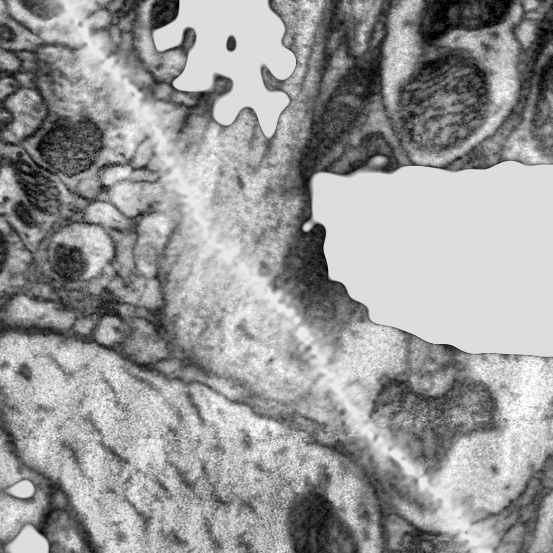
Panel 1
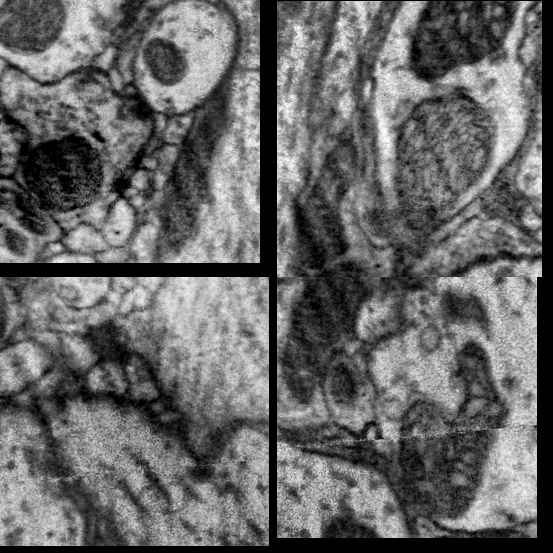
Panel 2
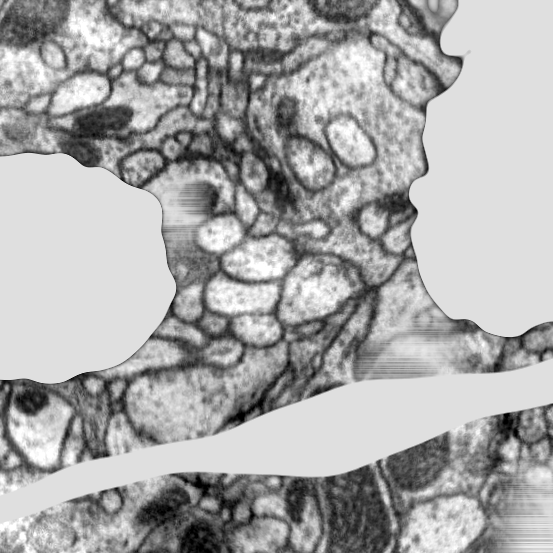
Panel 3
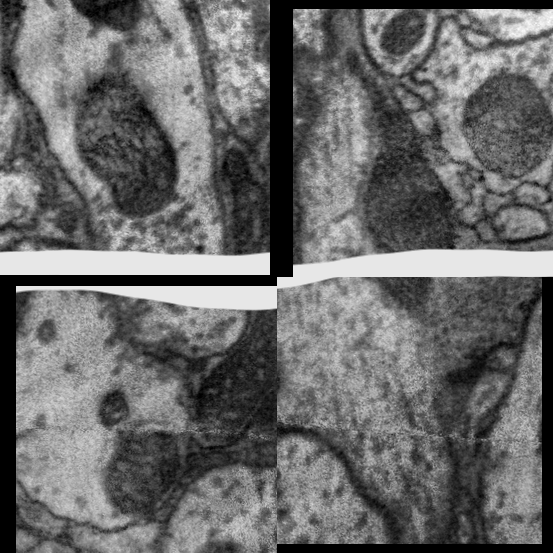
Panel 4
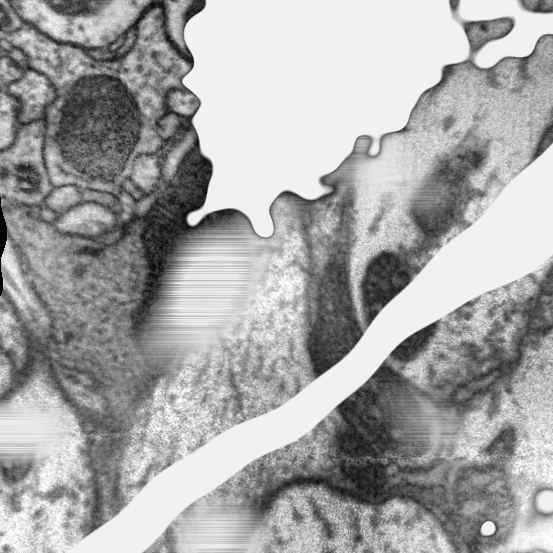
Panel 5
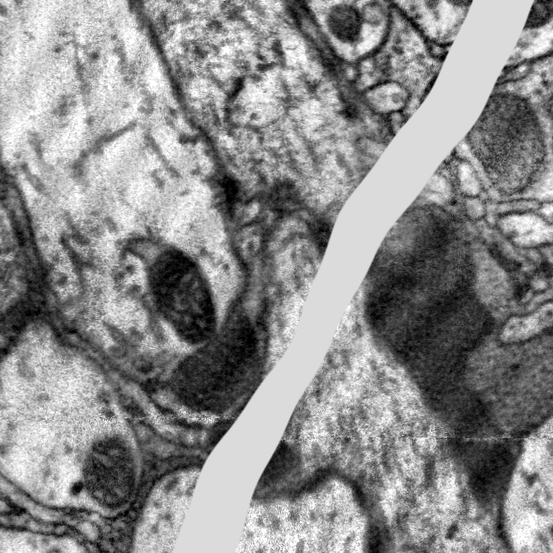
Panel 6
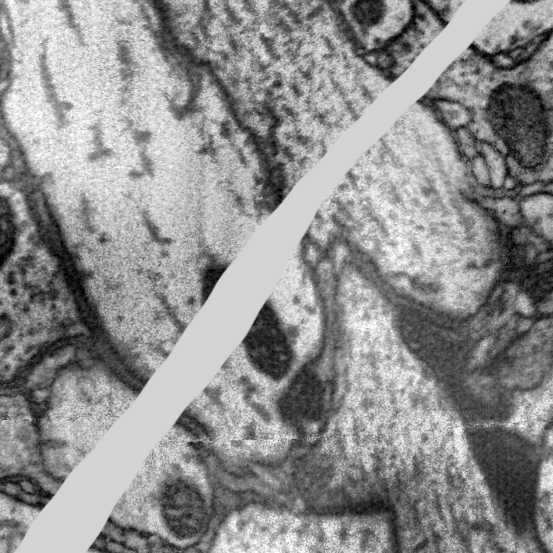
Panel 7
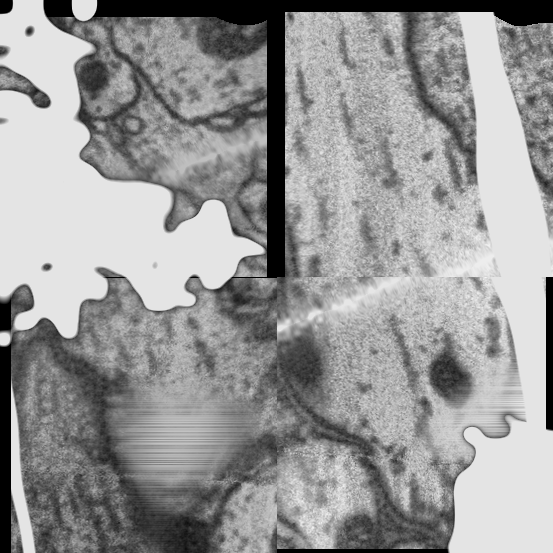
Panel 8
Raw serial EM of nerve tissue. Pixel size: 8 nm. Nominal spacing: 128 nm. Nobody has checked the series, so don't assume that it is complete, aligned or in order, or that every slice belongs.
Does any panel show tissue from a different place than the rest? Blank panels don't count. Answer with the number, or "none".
3

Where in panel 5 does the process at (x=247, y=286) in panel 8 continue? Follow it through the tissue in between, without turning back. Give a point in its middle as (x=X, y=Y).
(x=92, y=220)

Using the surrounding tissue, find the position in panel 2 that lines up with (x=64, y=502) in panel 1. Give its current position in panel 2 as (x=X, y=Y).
(x=95, y=538)

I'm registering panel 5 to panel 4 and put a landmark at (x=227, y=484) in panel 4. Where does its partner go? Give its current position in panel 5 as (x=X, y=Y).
(x=398, y=512)

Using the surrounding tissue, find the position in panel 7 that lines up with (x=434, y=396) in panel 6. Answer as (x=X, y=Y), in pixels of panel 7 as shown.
(x=462, y=384)

